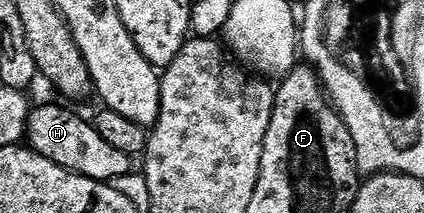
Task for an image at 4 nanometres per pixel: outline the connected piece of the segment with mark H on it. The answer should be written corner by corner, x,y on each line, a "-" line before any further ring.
38,105
27,117
26,144
32,151
45,159
57,163
70,173
80,173
94,181
110,182
121,179
133,171
132,154
117,151
117,147
109,147
101,135
97,135
94,124
83,117
78,117
71,109
62,109
59,105

